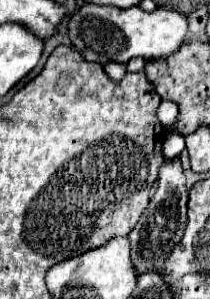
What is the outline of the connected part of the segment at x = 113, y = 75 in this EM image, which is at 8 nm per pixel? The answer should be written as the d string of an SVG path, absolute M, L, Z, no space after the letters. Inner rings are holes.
M109 62L109 64L105 64L103 68L105 68L107 76L109 76L113 82L121 82L123 76L125 76L125 72L127 72L125 64L119 64L119 62Z

